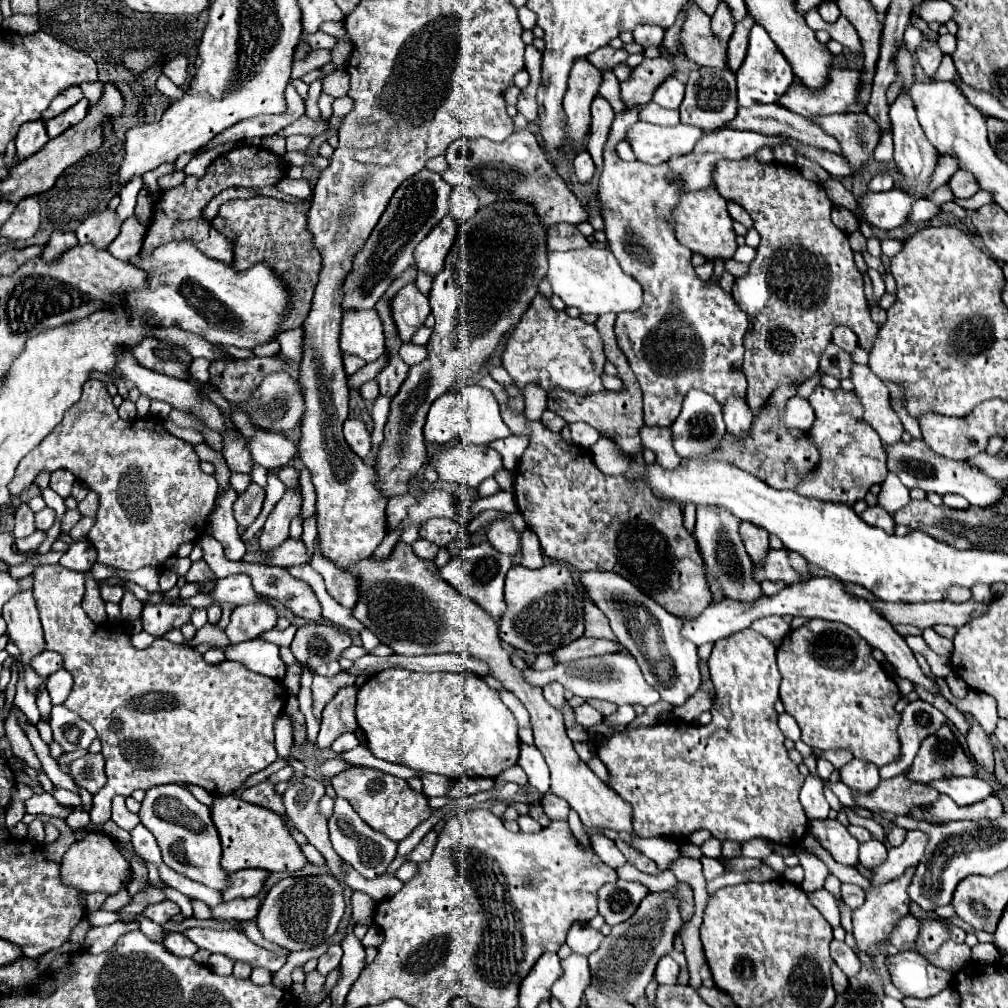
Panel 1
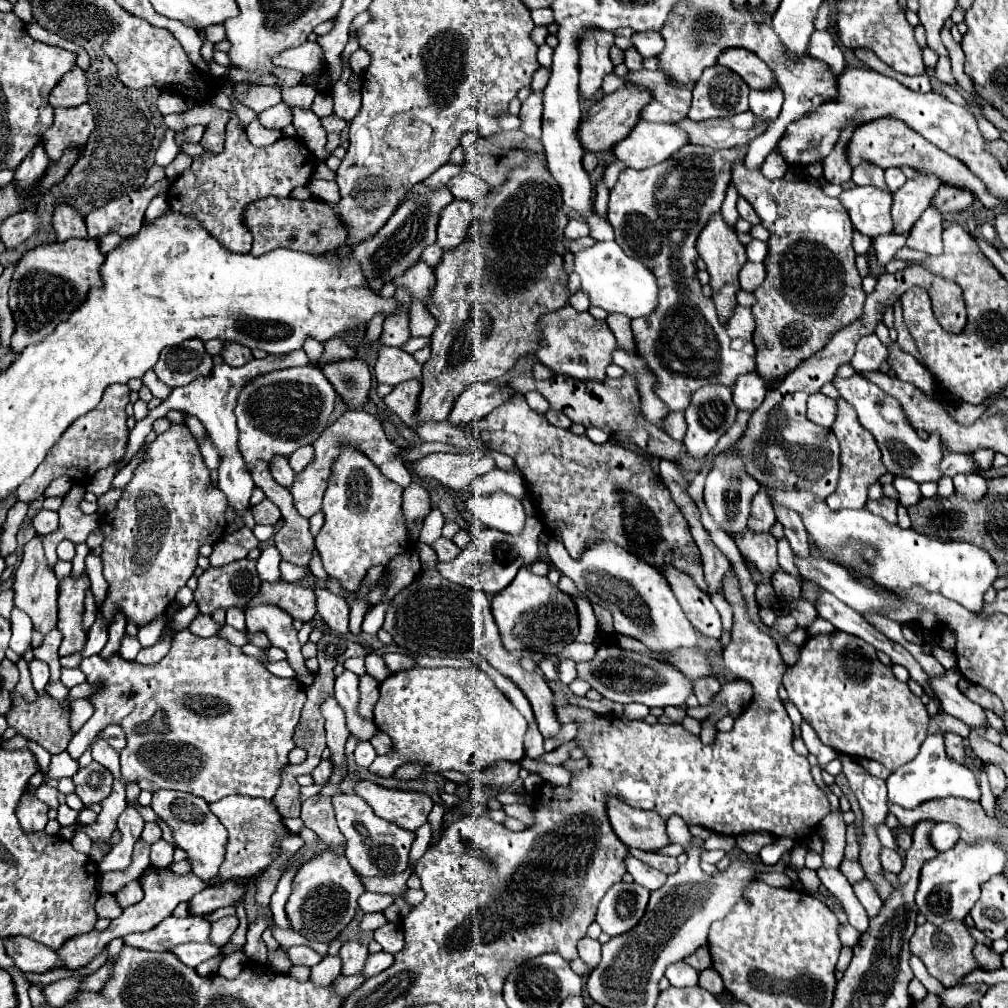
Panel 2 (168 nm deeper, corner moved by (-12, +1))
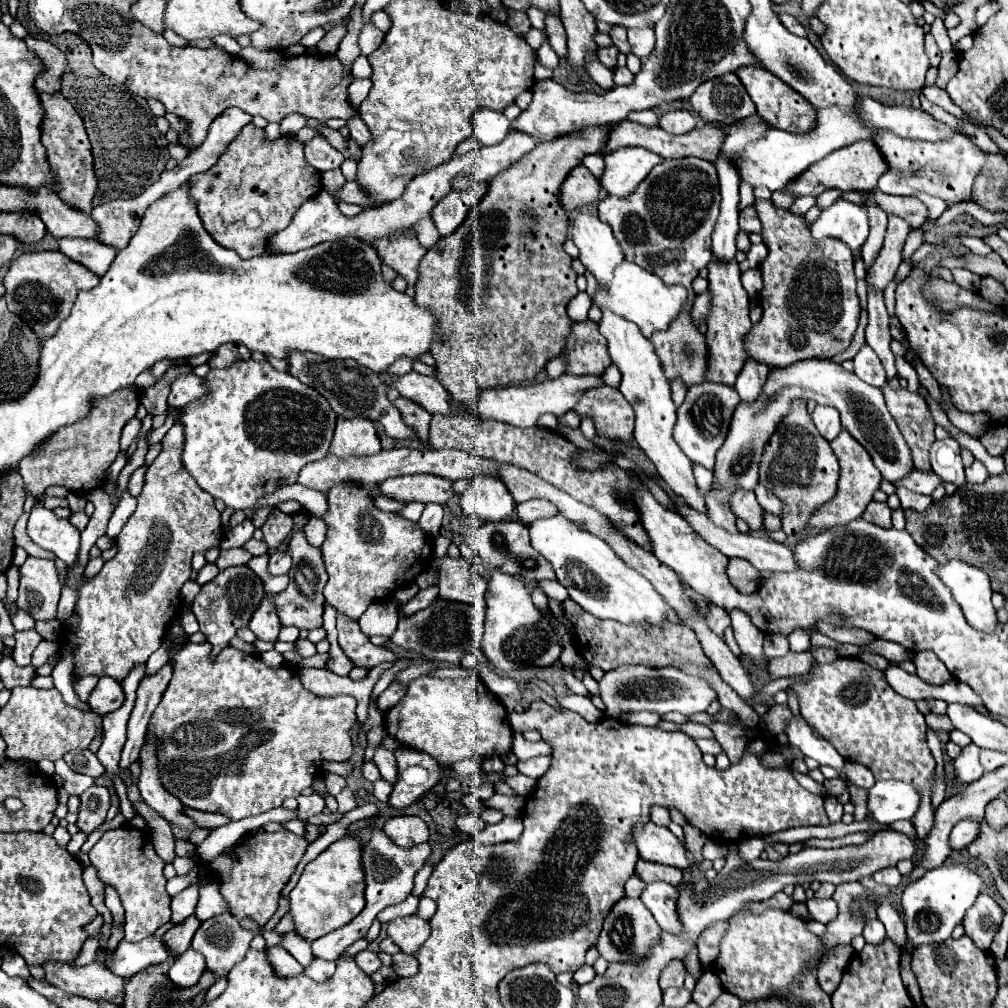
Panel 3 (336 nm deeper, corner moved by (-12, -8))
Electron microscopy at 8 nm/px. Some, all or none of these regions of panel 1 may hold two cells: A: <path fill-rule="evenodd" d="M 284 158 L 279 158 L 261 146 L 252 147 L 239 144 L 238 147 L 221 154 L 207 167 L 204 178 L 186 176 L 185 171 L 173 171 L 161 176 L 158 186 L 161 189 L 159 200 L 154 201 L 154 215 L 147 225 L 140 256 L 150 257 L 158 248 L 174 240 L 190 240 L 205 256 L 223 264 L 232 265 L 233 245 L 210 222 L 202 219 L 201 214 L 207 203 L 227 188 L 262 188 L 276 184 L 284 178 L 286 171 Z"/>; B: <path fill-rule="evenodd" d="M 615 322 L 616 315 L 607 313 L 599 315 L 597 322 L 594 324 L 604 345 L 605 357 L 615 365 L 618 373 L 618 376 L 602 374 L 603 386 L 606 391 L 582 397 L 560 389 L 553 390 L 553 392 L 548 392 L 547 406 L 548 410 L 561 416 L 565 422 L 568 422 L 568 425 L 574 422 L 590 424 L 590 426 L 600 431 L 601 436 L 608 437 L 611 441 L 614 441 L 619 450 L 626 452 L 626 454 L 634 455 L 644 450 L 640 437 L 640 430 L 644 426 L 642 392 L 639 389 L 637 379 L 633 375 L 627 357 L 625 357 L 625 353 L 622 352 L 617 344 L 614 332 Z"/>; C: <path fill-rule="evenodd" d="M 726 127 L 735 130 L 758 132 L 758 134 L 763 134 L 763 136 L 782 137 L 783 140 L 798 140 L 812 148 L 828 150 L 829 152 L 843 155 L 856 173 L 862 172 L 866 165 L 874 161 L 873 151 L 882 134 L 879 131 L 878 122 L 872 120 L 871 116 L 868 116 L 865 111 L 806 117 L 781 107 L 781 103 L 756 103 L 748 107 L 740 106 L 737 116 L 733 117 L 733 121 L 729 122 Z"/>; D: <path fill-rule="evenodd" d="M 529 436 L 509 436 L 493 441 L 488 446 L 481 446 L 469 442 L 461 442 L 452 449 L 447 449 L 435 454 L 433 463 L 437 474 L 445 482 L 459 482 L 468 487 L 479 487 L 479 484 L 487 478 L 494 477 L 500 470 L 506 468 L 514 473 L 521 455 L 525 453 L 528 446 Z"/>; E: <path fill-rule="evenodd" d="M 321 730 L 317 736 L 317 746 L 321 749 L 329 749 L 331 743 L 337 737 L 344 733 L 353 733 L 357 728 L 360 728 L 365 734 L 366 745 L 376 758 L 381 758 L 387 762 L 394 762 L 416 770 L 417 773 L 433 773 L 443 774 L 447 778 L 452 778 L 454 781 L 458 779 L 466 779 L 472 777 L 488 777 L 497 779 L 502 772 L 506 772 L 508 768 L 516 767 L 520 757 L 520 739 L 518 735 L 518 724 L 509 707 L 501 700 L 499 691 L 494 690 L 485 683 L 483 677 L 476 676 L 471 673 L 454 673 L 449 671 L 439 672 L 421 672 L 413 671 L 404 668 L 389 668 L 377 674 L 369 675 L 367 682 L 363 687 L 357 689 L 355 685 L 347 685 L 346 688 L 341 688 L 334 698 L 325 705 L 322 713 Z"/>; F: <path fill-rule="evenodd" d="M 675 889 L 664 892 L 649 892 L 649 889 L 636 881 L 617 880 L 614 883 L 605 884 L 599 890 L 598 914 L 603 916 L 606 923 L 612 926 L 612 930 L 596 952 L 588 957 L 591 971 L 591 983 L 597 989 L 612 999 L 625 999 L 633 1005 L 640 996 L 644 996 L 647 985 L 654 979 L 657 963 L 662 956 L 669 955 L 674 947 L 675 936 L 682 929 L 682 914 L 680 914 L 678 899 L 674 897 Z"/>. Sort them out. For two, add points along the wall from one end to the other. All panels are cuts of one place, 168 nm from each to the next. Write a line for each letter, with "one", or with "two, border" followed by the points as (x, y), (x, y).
A: two, border (186, 176), (181, 183), (161, 191)
B: two, border (617, 377), (621, 380), (621, 390), (617, 392), (606, 391)
C: two, border (807, 118), (816, 123), (837, 141), (842, 154)
D: two, border (490, 444), (500, 454), (504, 467)
E: two, border (358, 689), (355, 695), (355, 719), (358, 727)
F: two, border (650, 893), (638, 904), (637, 908), (628, 918), (612, 927)

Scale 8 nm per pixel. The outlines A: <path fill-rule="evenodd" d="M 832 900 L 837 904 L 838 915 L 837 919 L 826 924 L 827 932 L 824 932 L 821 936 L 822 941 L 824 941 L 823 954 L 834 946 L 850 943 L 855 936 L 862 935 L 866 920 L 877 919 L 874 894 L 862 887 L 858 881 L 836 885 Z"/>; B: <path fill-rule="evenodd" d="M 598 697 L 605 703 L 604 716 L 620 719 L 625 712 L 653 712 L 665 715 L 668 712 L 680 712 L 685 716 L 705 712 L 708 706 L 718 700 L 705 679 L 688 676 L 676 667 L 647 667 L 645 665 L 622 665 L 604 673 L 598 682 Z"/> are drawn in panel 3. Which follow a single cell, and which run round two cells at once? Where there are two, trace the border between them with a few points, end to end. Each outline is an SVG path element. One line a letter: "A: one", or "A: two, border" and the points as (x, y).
A: one
B: one

